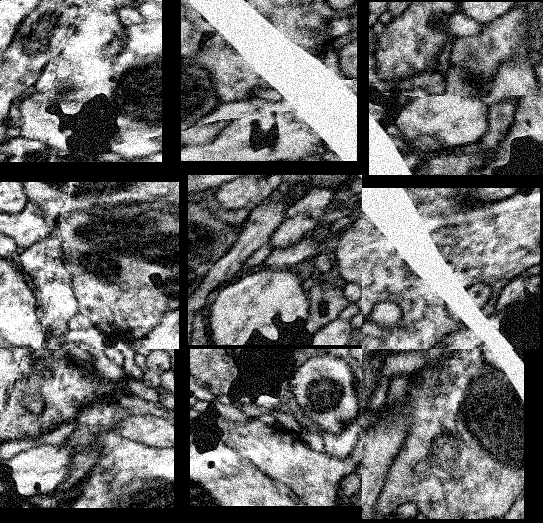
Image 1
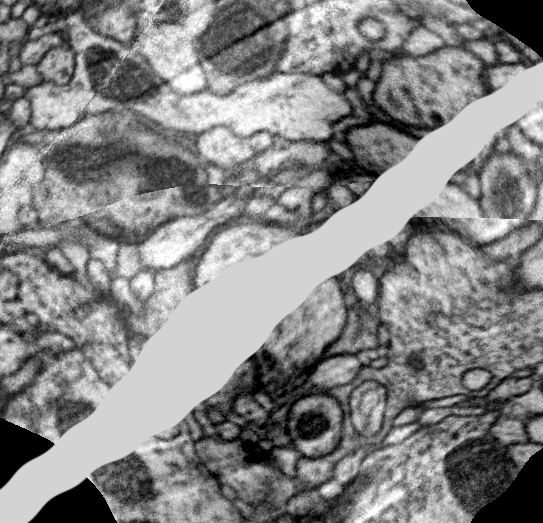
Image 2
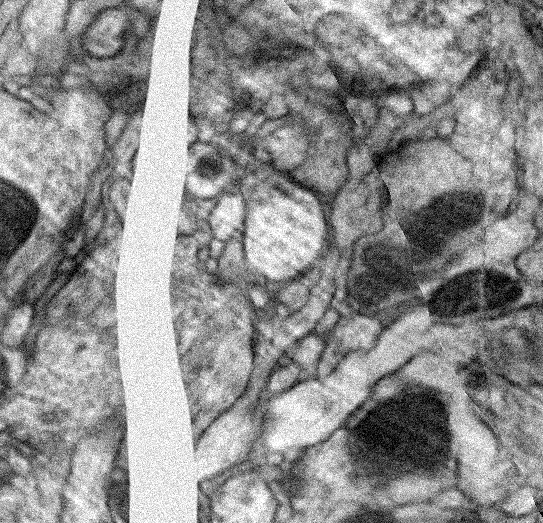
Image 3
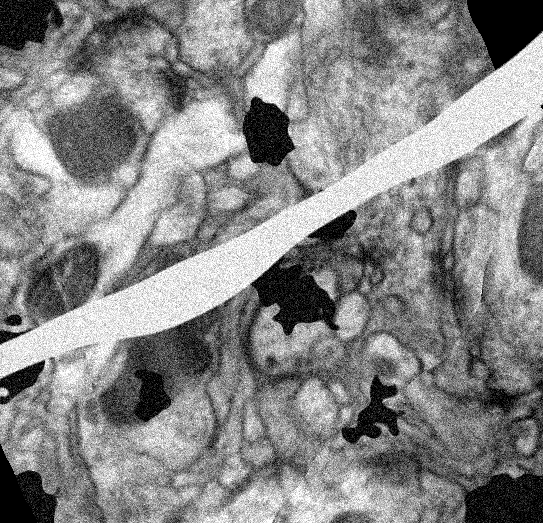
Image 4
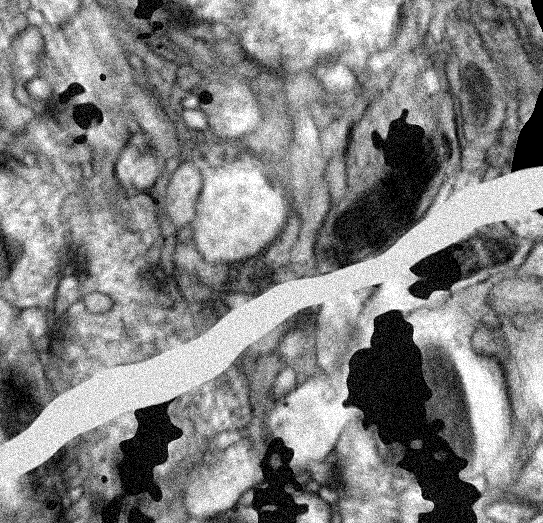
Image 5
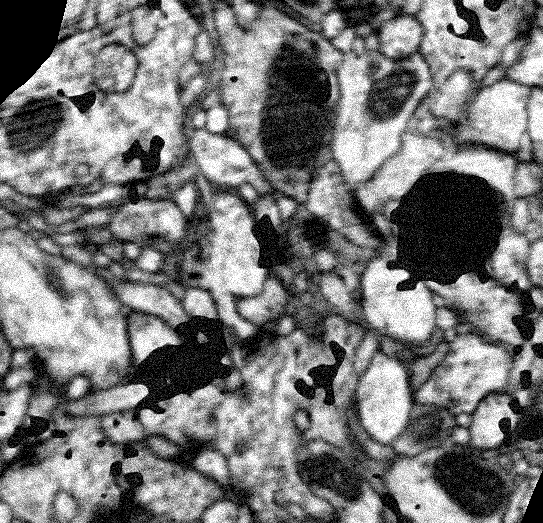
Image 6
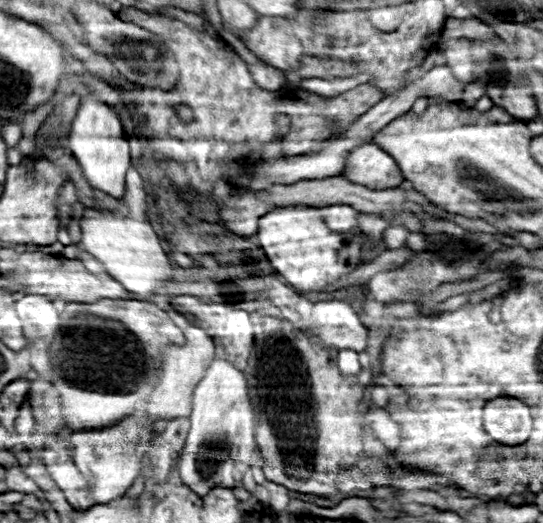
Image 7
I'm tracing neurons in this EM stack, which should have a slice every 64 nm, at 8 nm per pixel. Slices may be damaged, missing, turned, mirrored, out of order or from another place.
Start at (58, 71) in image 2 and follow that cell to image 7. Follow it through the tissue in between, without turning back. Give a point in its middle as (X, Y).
(220, 510)

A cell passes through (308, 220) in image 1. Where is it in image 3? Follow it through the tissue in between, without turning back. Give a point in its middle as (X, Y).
(296, 294)

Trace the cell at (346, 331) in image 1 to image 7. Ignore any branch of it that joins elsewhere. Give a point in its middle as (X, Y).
(341, 219)

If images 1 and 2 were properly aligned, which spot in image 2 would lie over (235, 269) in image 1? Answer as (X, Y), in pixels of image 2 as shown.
(247, 207)

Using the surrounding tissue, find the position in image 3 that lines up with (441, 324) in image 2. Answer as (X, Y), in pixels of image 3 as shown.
(202, 328)

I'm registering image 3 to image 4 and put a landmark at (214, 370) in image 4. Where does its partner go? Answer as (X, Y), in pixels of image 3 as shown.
(365, 238)

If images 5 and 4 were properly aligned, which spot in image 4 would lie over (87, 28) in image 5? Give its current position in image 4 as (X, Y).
(476, 456)

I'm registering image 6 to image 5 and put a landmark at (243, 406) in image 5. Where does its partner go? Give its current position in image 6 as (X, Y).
(348, 328)

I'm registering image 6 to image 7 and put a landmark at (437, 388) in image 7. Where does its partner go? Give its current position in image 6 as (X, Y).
(159, 114)

